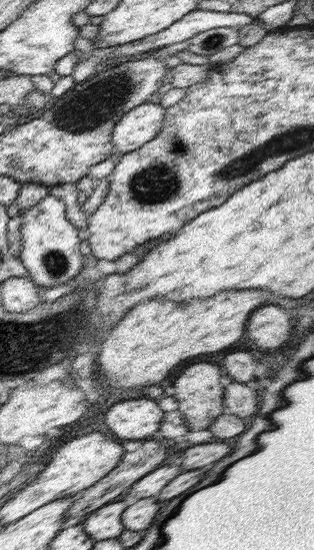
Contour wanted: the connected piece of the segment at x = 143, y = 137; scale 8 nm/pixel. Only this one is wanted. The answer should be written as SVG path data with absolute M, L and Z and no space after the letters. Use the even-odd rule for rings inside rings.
M145 101L130 109L113 126L112 142L118 153L126 154L149 143L162 128L166 108L156 101Z

